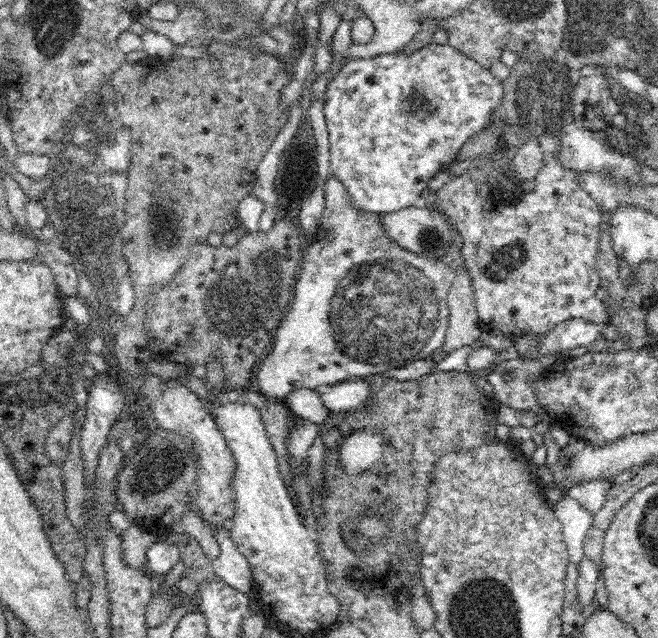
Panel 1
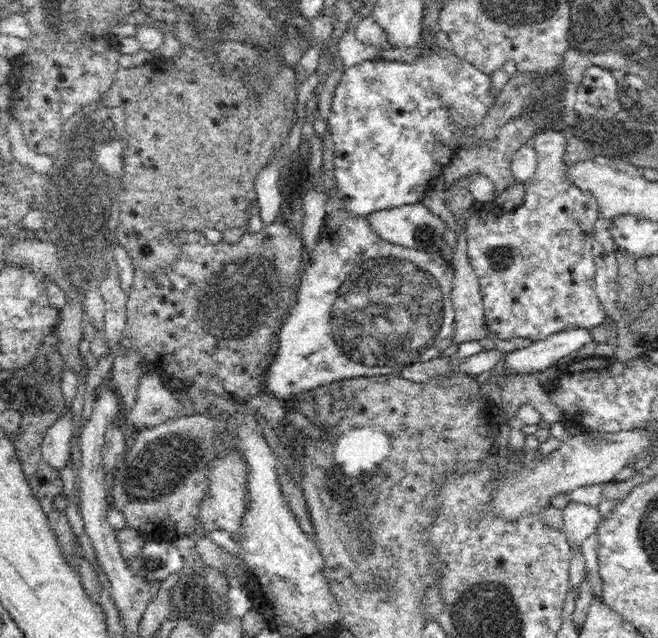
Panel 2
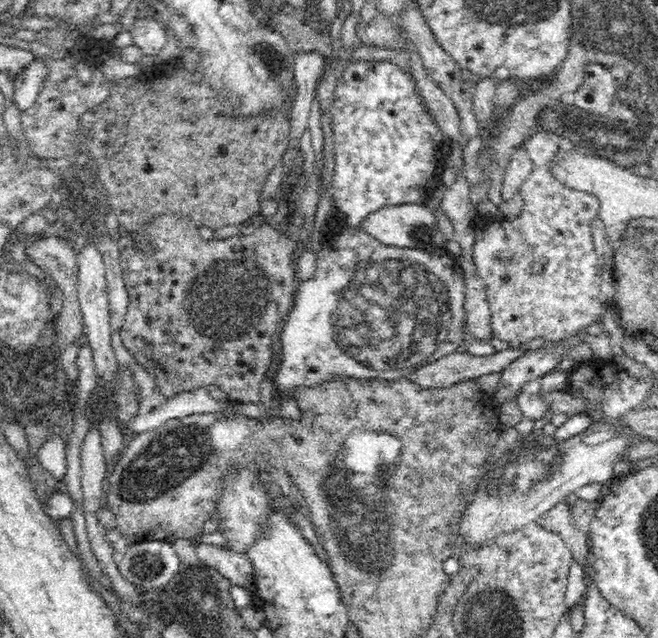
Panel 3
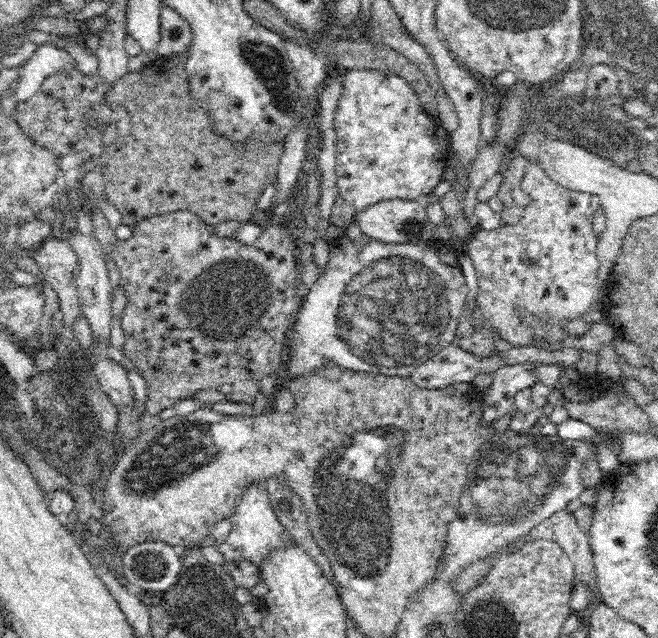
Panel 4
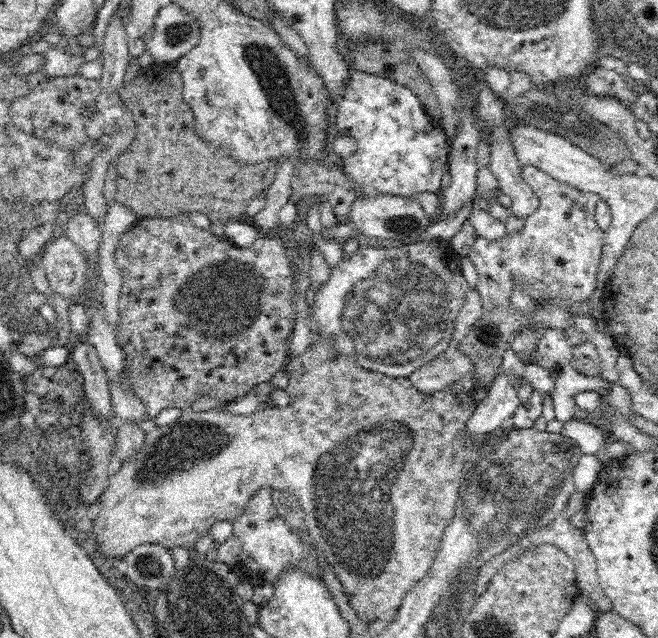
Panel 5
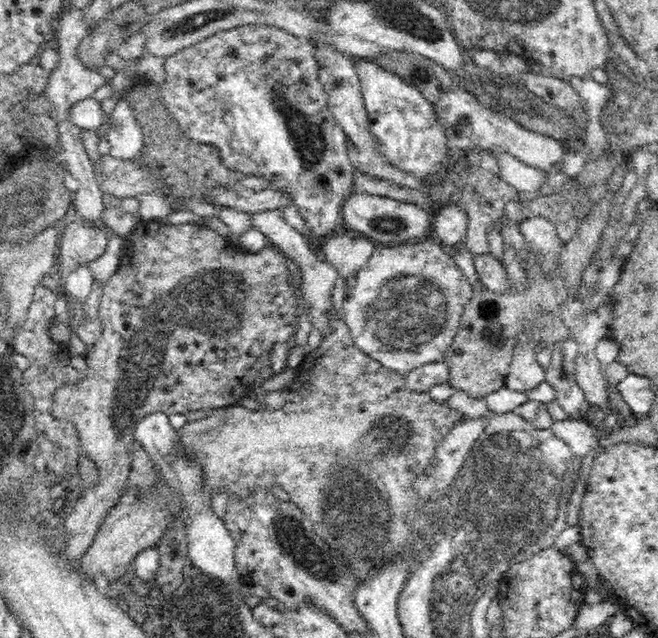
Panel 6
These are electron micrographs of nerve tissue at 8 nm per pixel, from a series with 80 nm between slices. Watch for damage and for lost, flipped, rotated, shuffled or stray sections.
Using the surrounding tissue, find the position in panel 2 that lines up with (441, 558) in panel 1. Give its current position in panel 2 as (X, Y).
(441, 558)

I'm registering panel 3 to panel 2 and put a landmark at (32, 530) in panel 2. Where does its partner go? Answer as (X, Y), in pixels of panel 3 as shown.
(30, 532)

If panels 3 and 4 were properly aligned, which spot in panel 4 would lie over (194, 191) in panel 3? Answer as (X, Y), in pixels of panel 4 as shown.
(198, 190)

